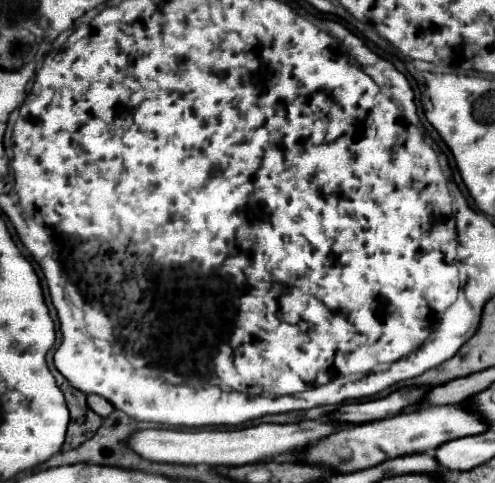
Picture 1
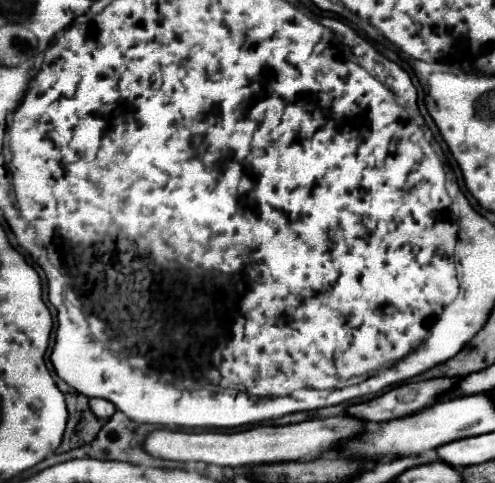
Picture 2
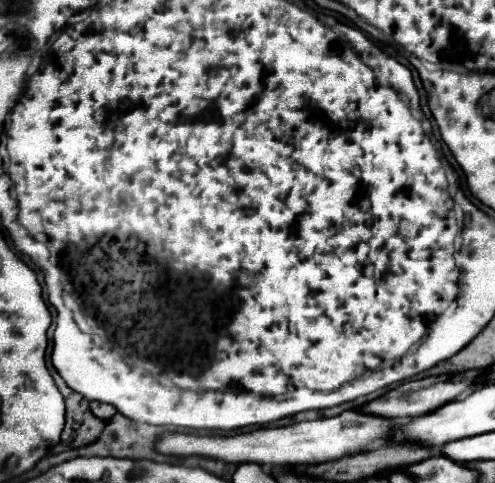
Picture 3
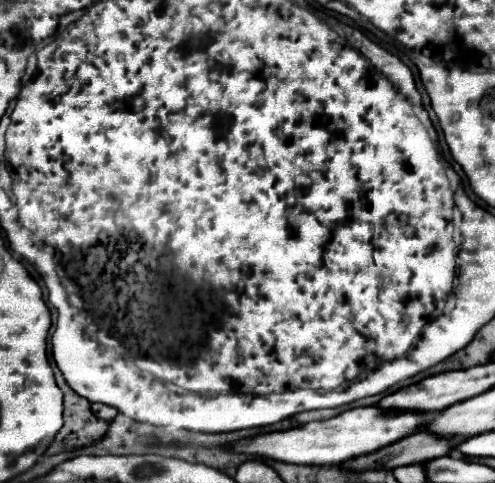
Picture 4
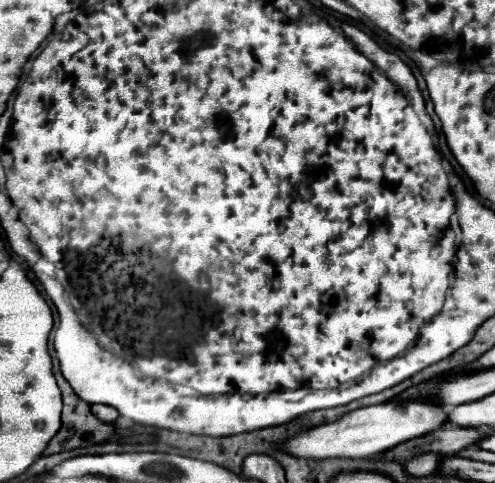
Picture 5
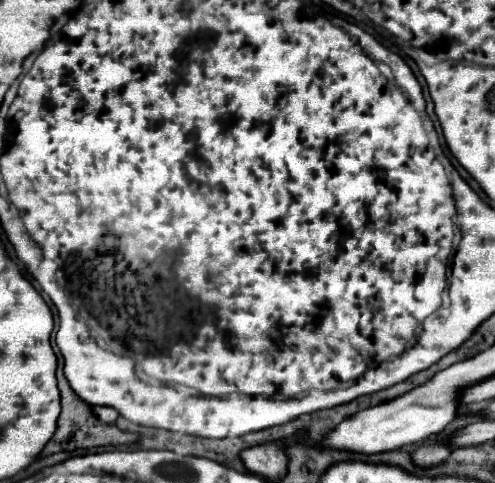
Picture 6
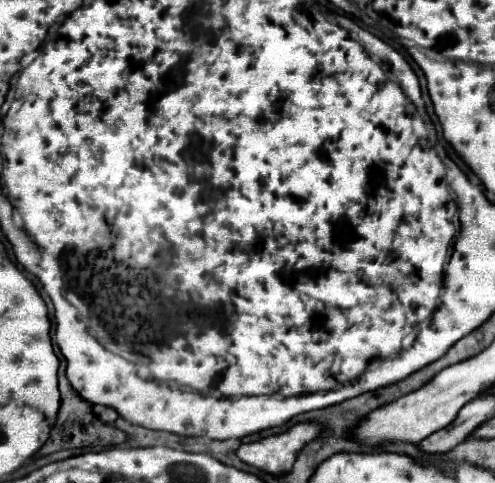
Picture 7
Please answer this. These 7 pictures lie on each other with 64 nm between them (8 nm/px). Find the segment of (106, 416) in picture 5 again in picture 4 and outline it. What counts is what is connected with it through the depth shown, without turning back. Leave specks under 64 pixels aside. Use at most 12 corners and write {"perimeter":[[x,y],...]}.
{"perimeter":[[92,404],[92,412],[106,422],[114,420],[116,408]]}

